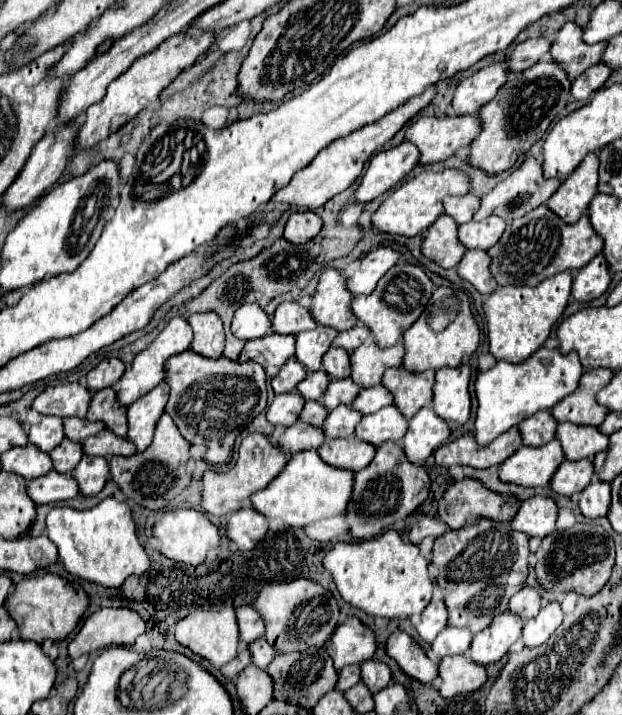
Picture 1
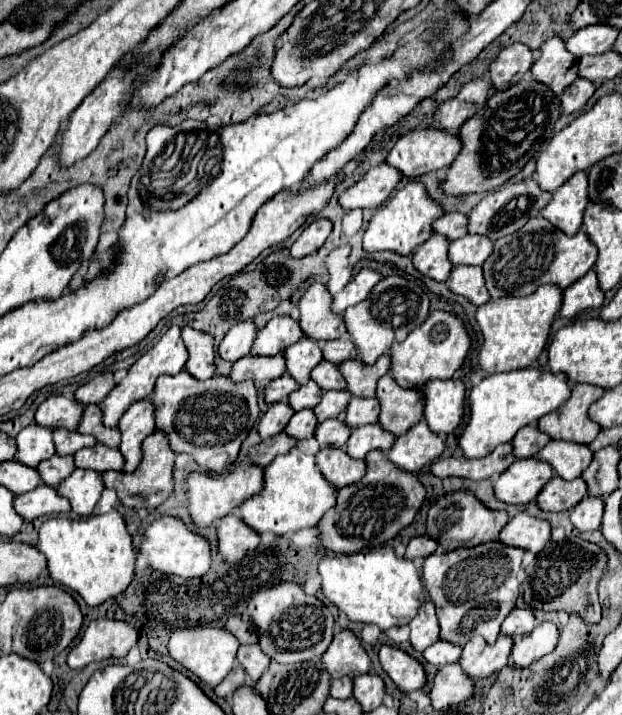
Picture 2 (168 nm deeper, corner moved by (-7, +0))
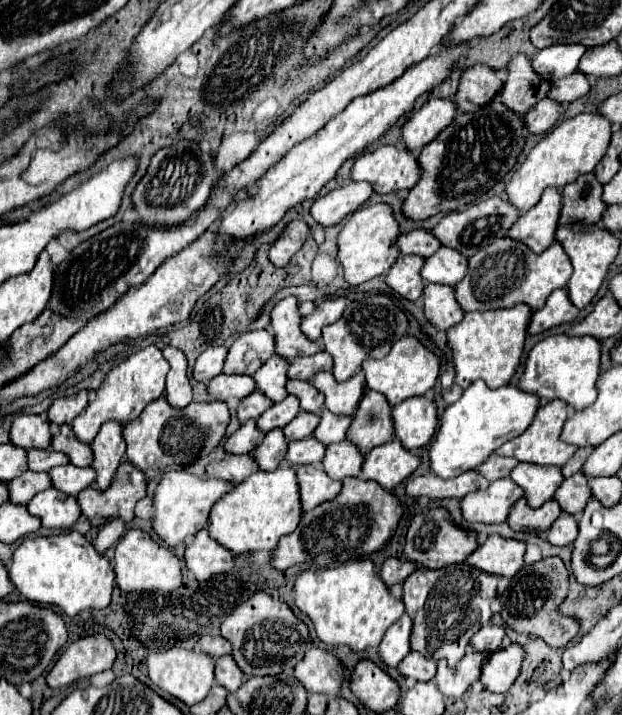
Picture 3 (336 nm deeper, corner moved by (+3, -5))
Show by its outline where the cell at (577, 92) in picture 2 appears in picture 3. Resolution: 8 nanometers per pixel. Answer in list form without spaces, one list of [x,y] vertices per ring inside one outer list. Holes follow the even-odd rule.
[[[542,99],[542,103],[538,103],[538,107],[532,107],[526,113],[526,125],[532,133],[548,133],[556,121],[560,121],[564,117],[564,105],[554,101],[554,99]]]

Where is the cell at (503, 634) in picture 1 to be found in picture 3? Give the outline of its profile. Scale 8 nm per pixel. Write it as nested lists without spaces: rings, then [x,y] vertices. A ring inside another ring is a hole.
[[[480,651],[466,653],[466,657],[456,667],[448,667],[446,659],[438,661],[436,683],[444,697],[462,697],[468,691],[468,687],[480,679],[484,661],[486,653]]]

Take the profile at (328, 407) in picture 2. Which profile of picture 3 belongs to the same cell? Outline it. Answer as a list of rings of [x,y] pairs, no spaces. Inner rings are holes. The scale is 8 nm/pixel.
[[[300,411],[286,427],[284,427],[284,435],[286,439],[294,441],[294,439],[306,439],[314,433],[314,429],[318,427],[320,415],[318,413],[310,413],[310,411]]]

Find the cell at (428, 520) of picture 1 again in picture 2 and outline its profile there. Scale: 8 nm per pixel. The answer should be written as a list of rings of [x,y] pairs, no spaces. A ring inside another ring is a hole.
[[[420,536],[420,538],[412,538],[406,546],[406,558],[408,560],[416,560],[416,558],[426,558],[430,554],[434,554],[438,548],[438,544],[426,536]]]

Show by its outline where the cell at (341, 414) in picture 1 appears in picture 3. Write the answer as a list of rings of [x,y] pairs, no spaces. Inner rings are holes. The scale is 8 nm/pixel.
[[[314,437],[308,439],[298,439],[292,441],[288,447],[288,455],[286,461],[290,461],[292,465],[308,465],[308,463],[320,463],[322,457],[326,453],[326,445],[320,443]]]

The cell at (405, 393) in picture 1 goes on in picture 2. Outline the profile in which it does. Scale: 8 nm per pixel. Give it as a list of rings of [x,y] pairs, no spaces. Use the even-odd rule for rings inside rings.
[[[386,374],[378,382],[376,400],[380,404],[378,424],[394,436],[404,434],[422,420],[422,396],[416,390],[404,390]]]

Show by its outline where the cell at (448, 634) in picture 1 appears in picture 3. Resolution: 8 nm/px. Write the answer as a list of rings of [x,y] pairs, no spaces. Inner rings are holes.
[[[410,651],[406,659],[398,665],[398,671],[404,677],[414,677],[416,681],[430,681],[436,675],[436,661],[426,659],[418,651]]]

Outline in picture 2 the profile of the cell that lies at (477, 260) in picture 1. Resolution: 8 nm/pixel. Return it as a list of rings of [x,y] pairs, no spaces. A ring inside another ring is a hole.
[[[454,266],[446,286],[450,288],[450,292],[468,298],[474,306],[482,306],[490,300],[482,270],[478,266]]]

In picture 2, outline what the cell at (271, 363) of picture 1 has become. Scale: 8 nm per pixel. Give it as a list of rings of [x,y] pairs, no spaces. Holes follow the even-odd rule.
[[[276,354],[272,358],[252,358],[244,356],[238,362],[232,364],[230,378],[232,382],[252,380],[256,384],[266,384],[274,378],[280,378],[284,374],[284,358],[282,354]]]

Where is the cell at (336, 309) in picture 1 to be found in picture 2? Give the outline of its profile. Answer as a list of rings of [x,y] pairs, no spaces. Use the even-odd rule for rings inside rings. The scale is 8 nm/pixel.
[[[312,284],[298,302],[300,310],[300,328],[304,330],[306,338],[324,342],[346,338],[346,328],[340,316],[332,314],[330,310],[332,296],[328,294],[324,284]]]

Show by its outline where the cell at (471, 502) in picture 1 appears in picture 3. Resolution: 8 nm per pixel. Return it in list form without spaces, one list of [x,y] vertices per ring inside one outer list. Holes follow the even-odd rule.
[[[434,507],[428,513],[420,513],[412,519],[408,535],[406,535],[406,549],[404,549],[404,557],[410,561],[416,561],[418,565],[424,565],[428,569],[440,569],[452,563],[462,563],[466,561],[466,557],[478,547],[478,535],[476,531],[464,531],[460,529],[448,509],[444,507]]]

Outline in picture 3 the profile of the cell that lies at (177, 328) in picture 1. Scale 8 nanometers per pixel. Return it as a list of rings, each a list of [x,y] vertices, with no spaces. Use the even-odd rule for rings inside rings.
[[[148,345],[146,349],[132,353],[124,363],[116,365],[106,375],[102,387],[96,391],[94,401],[88,403],[86,411],[82,411],[82,415],[78,415],[78,419],[72,421],[72,429],[78,435],[78,439],[82,439],[84,443],[90,443],[96,437],[100,425],[108,419],[116,419],[122,423],[130,423],[132,419],[136,419],[150,401],[154,401],[164,393],[164,381],[168,371],[170,371],[170,365],[164,359],[160,347],[156,345]]]

